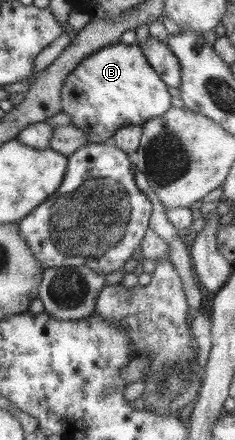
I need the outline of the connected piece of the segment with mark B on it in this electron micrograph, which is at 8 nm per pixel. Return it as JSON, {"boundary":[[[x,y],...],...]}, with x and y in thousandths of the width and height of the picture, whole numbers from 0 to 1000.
{"boundary":[[[494,95],[404,114],[387,125],[349,132],[336,148],[302,159],[260,200],[260,248],[302,266],[302,282],[362,300],[387,327],[464,323],[481,305],[519,289],[604,284],[626,273],[694,261],[728,243],[728,214],[711,191],[677,166],[634,148],[583,98],[523,100]]]}

